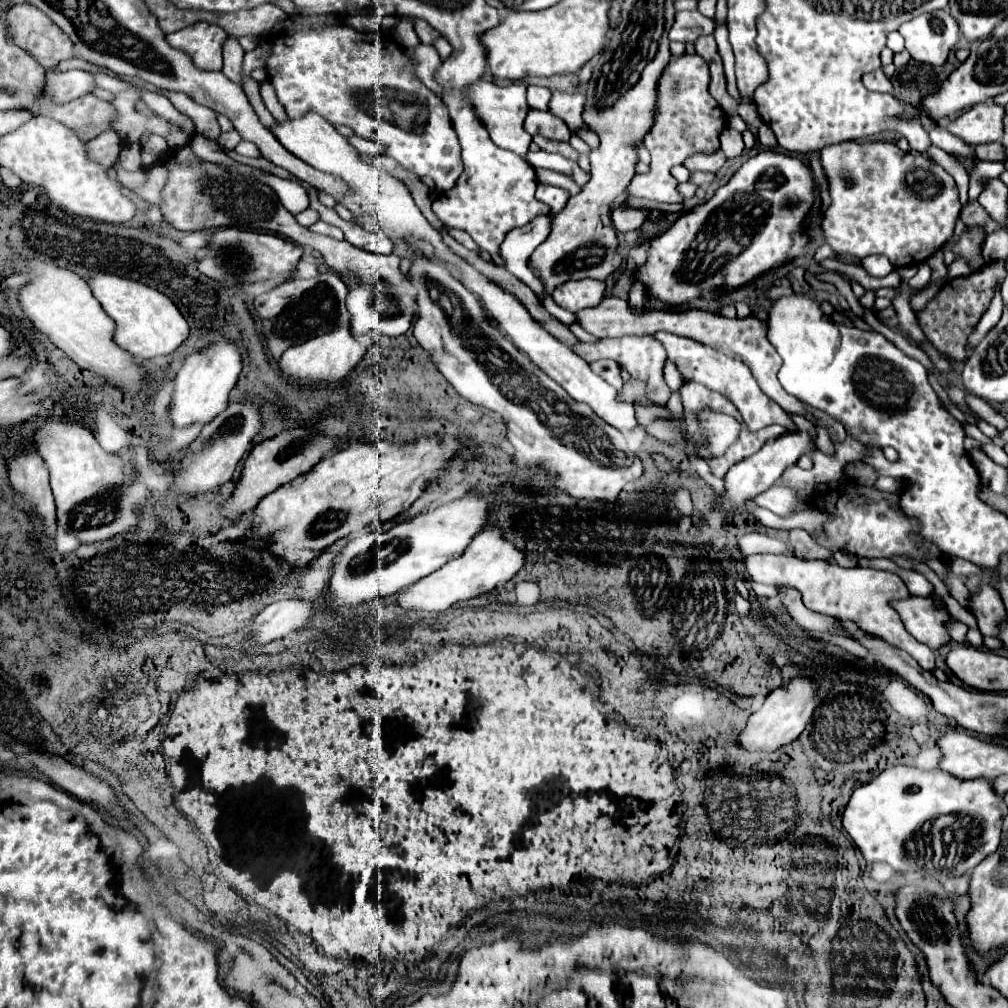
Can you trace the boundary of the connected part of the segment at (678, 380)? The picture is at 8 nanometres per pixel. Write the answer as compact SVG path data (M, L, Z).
M666 362L666 366L664 366L664 378L666 378L666 384L670 386L672 392L676 392L684 384L682 374L676 370L676 366L672 362Z

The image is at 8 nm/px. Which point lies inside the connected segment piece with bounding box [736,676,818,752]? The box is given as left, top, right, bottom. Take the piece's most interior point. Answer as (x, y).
(786, 711)

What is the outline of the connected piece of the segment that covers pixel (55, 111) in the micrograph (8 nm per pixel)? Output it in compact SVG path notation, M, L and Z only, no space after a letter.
M86 94L86 96L80 96L78 100L66 102L66 104L50 104L48 100L44 100L42 114L48 118L56 118L58 122L66 124L68 128L76 130L80 134L80 138L92 140L94 136L98 136L100 132L110 128L110 118L116 112L108 102L104 102L92 94Z

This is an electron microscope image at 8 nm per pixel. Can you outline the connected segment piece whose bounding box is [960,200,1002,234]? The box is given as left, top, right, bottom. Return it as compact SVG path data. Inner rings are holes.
M968 200L968 202L962 206L960 220L962 220L966 226L984 226L984 230L988 230L988 234L992 234L992 232L996 232L996 230L1002 228L1002 226L996 226L996 222L988 220L986 210L984 210L976 200Z

